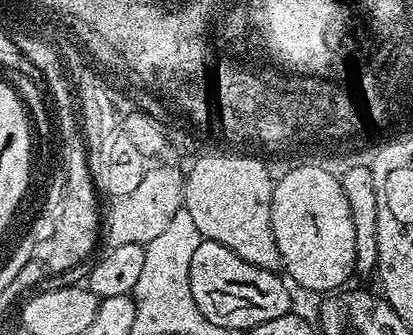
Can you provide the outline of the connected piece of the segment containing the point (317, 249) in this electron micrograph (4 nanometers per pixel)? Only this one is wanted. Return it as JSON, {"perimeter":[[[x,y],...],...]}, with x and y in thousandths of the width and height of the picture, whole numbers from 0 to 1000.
{"perimeter":[[[717,496],[671,528],[659,561],[654,657],[685,815],[731,863],[814,872],[843,827],[855,827],[857,657],[847,657],[847,609],[838,609],[811,516],[775,496]]]}

